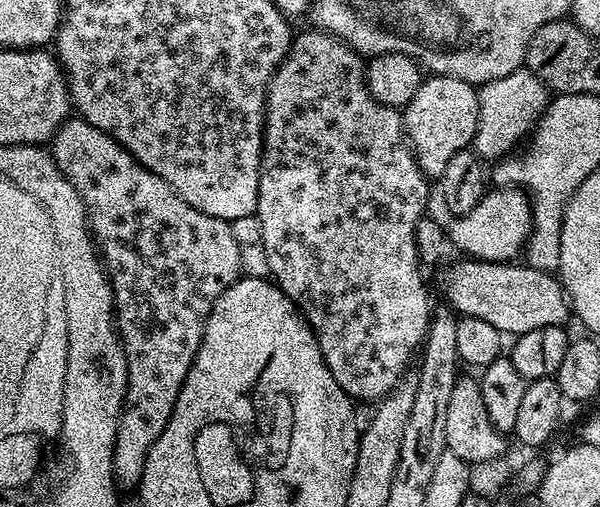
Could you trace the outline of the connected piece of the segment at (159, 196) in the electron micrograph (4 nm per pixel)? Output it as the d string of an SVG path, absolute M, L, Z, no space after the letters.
M83 119L72 120L64 120L52 134L50 152L58 171L62 171L62 175L72 184L74 191L78 193L84 204L86 224L90 230L90 237L98 250L102 269L112 289L114 328L118 334L119 343L124 348L124 355L128 359L128 389L124 392L124 405L120 410L120 422L116 424L116 438L112 447L112 480L121 490L123 488L135 490L140 484L142 471L146 467L146 455L150 451L150 447L158 439L158 435L162 435L162 431L174 411L174 403L178 399L181 389L184 388L184 380L190 371L192 360L196 358L196 352L200 350L200 340L204 337L204 325L208 322L212 305L242 276L240 272L240 252L238 251L238 243L234 243L234 231L229 222L217 217L211 217L194 207L190 207L190 203L183 201L165 181L158 179L158 175L154 175L149 169L142 168L141 165L134 161L132 156L114 138L106 135L88 121Z

